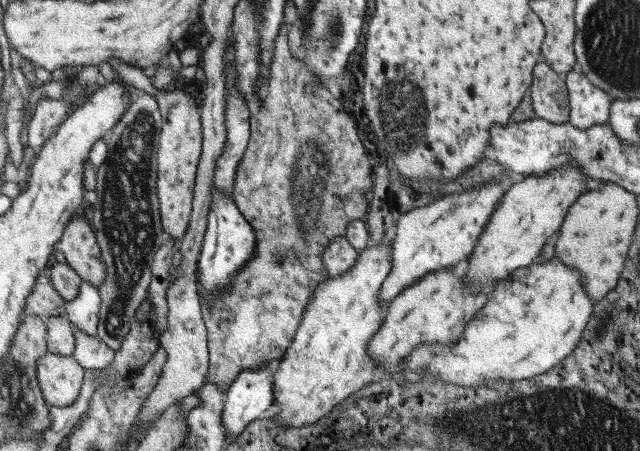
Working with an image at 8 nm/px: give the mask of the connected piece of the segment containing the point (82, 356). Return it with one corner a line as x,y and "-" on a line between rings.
73,326
75,350
73,358
85,370
101,370
108,368
115,358
115,351
102,342
97,335
88,336
80,328

